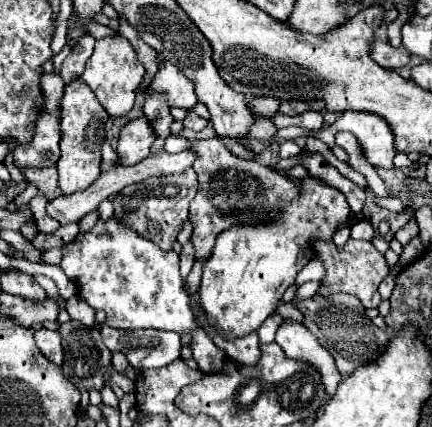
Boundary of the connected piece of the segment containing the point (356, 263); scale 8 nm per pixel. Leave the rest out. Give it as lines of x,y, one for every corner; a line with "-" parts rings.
348,240
344,248
336,248
334,242
316,242
314,244
314,258
324,260
326,264
326,276
324,276
324,286
318,290
322,296
330,296
336,292
352,294
356,296
366,308
378,308
380,304
380,294
378,294
378,284
388,276
388,264
384,256
364,240

